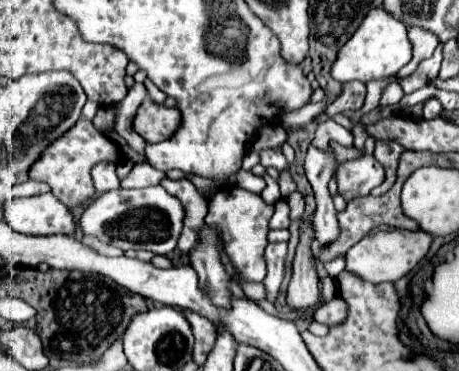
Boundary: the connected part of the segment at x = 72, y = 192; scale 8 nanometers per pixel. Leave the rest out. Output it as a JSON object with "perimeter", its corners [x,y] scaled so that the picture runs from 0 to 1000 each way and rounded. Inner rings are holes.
{"perimeter":[[[174,323],[159,340],[146,361],[137,361],[129,377],[120,377],[111,394],[102,394],[89,415],[89,426],[81,426],[76,442],[68,442],[63,453],[63,480],[85,485],[85,491],[102,491],[115,512],[115,523],[142,550],[142,555],[168,555],[190,544],[190,534],[207,528],[207,501],[203,501],[203,480],[198,480],[198,458],[203,447],[211,447],[216,437],[261,437],[266,429],[259,394],[229,367],[224,356],[211,356],[211,345],[203,334],[174,332]]]}

